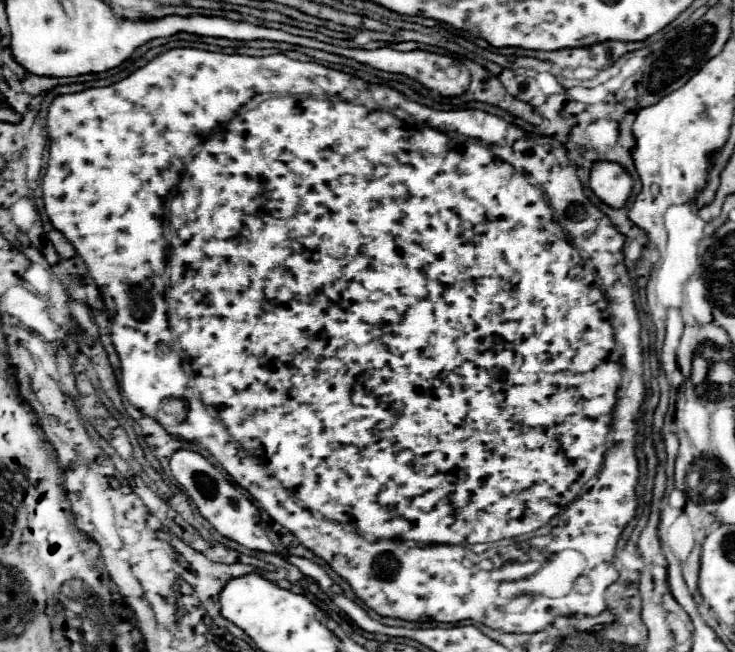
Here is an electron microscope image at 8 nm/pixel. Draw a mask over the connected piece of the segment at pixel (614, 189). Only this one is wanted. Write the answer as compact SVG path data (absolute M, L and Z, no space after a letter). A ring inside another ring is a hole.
M598 161L590 173L590 189L608 207L622 207L632 191L632 177L610 161Z

